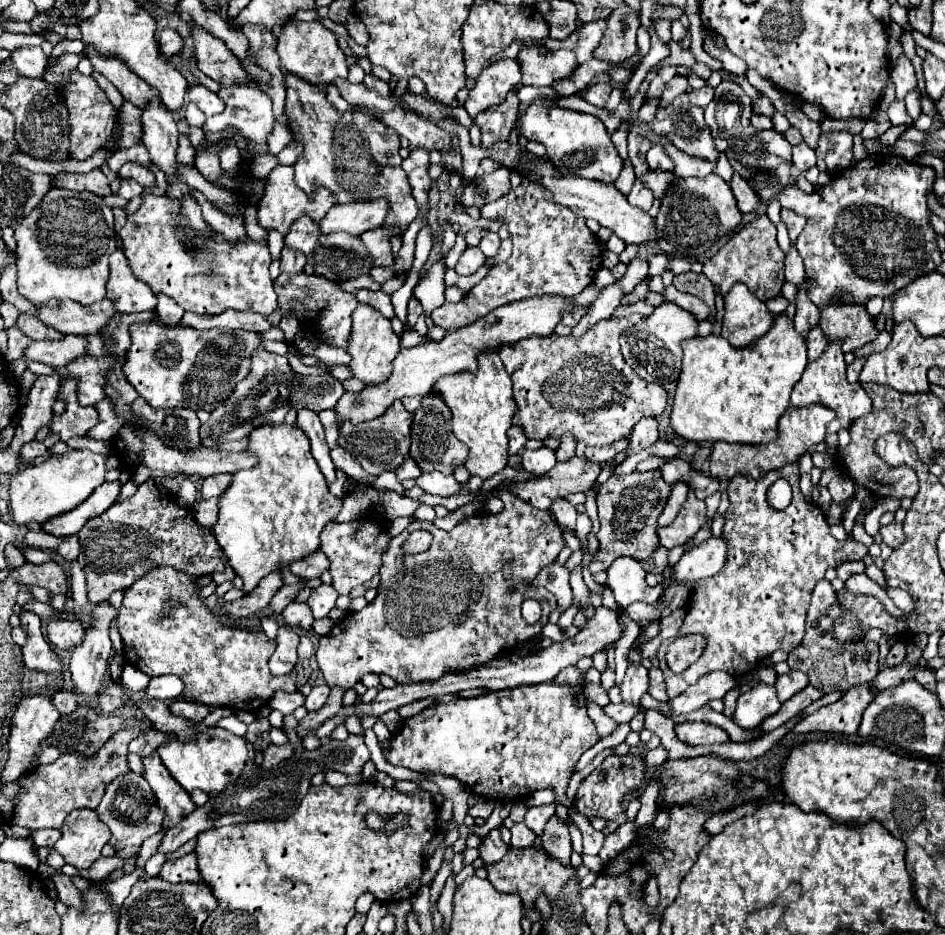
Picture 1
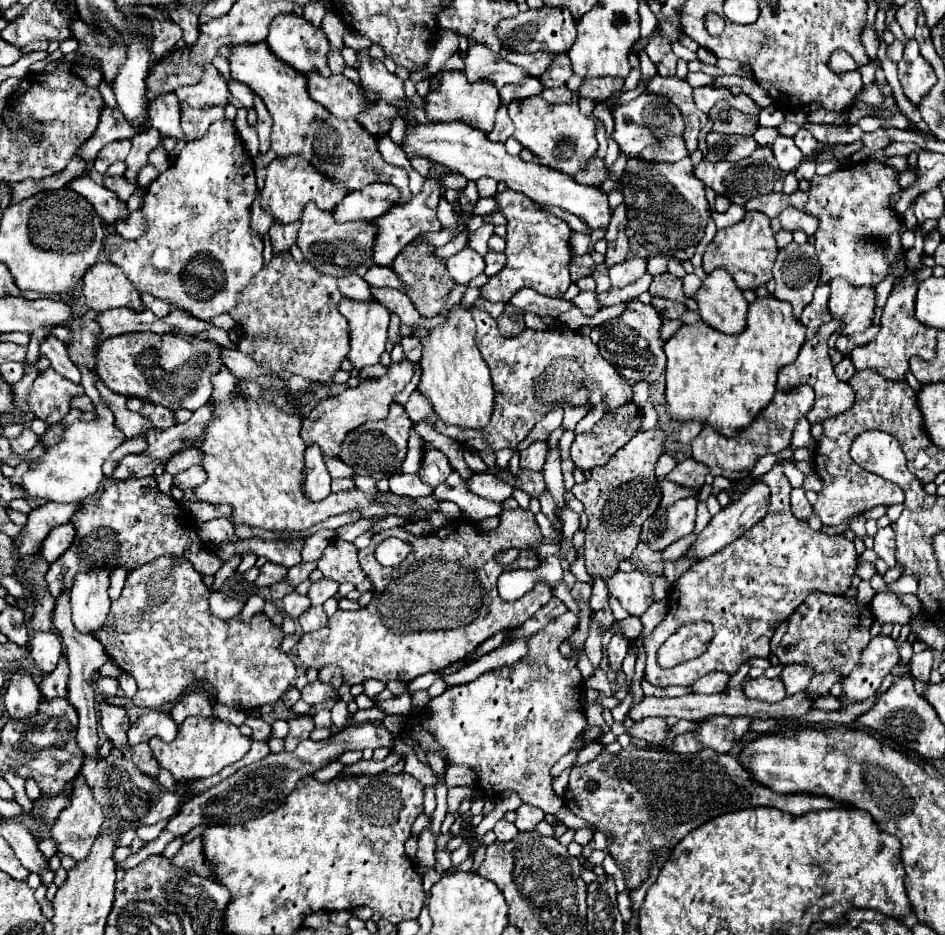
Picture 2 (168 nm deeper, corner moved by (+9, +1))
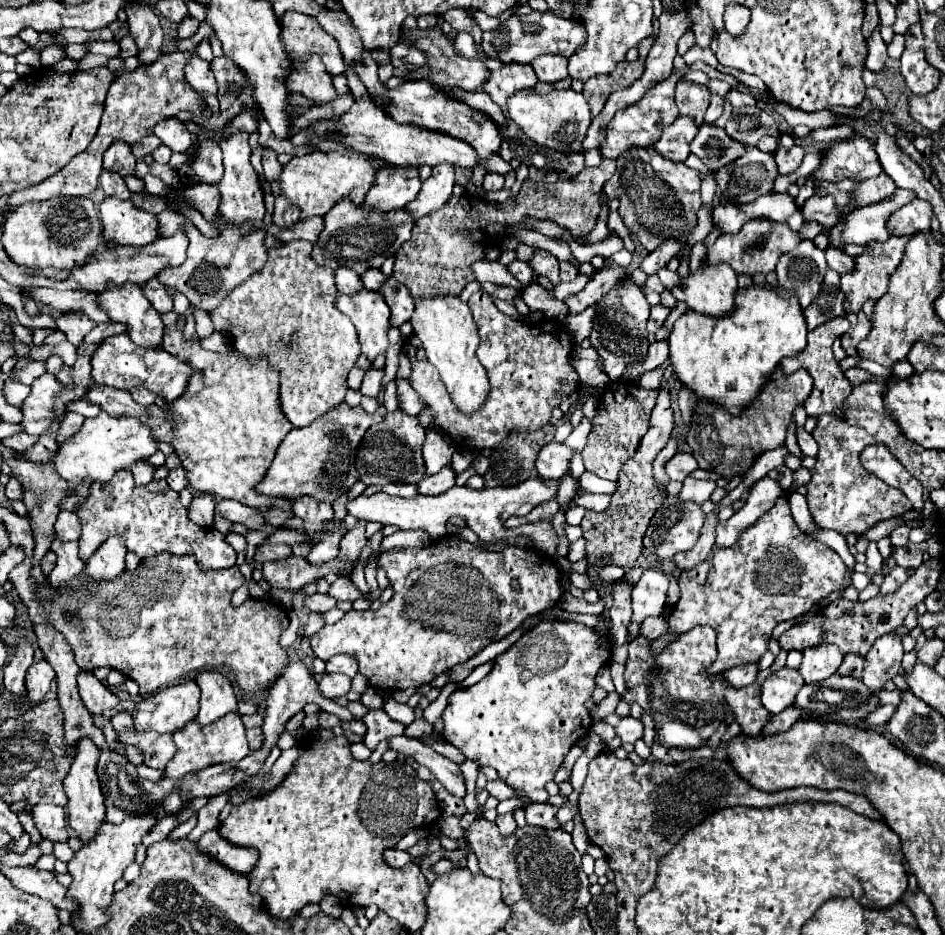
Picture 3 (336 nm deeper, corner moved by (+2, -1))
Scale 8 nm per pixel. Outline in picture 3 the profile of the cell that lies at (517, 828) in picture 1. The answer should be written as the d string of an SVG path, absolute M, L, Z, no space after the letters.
M507 812L503 816L497 816L495 824L497 824L499 832L503 832L503 836L511 836L517 830L517 824L515 824L515 818L513 818L511 812Z

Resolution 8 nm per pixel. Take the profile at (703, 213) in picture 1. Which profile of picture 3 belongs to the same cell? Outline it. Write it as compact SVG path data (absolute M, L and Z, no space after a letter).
M633 148L631 152L625 152L623 156L617 158L617 172L613 174L611 180L605 182L605 194L607 198L619 198L619 214L625 222L625 226L631 230L633 238L639 240L649 252L655 250L659 244L663 244L663 240L677 240L683 242L683 252L685 252L685 244L687 244L687 236L695 230L697 226L697 210L701 208L701 196L699 196L699 188L701 188L701 178L699 172L689 168L683 162L671 162L663 156L659 156L653 148Z

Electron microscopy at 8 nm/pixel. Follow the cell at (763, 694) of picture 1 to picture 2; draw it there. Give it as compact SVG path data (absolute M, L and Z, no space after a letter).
M756 678L756 680L746 680L744 684L744 694L752 700L766 700L766 702L780 702L786 696L784 684L780 678Z

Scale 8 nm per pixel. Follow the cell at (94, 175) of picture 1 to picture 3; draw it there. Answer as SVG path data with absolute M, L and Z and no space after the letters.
M107 196L101 206L101 216L103 216L103 232L107 232L105 240L113 240L121 246L145 246L151 240L157 238L157 220L153 214L137 208L133 200L119 200L115 196Z

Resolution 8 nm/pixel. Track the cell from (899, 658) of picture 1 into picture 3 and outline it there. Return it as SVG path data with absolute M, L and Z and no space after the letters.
M893 632L879 636L871 646L871 652L867 652L865 656L865 670L861 678L863 684L871 692L877 692L879 688L883 688L887 680L899 674L903 654L905 652L901 646L901 636Z

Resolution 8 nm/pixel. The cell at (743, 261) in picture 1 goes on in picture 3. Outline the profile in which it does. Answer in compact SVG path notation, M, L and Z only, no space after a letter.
M757 218L757 220L749 220L737 234L721 234L717 238L717 242L711 246L709 254L707 254L707 264L709 266L717 266L717 264L729 264L737 274L771 274L775 272L775 264L779 260L779 256L787 250L793 248L795 242L799 242L799 234L791 232L791 228L787 224L779 224L779 222L771 222L767 218Z

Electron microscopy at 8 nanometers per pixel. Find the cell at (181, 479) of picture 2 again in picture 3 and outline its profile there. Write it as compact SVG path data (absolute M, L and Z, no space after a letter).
M177 468L177 470L171 470L169 476L167 476L167 482L169 486L175 490L175 492L181 492L183 488L189 486L189 480L185 476L185 470L183 468Z

